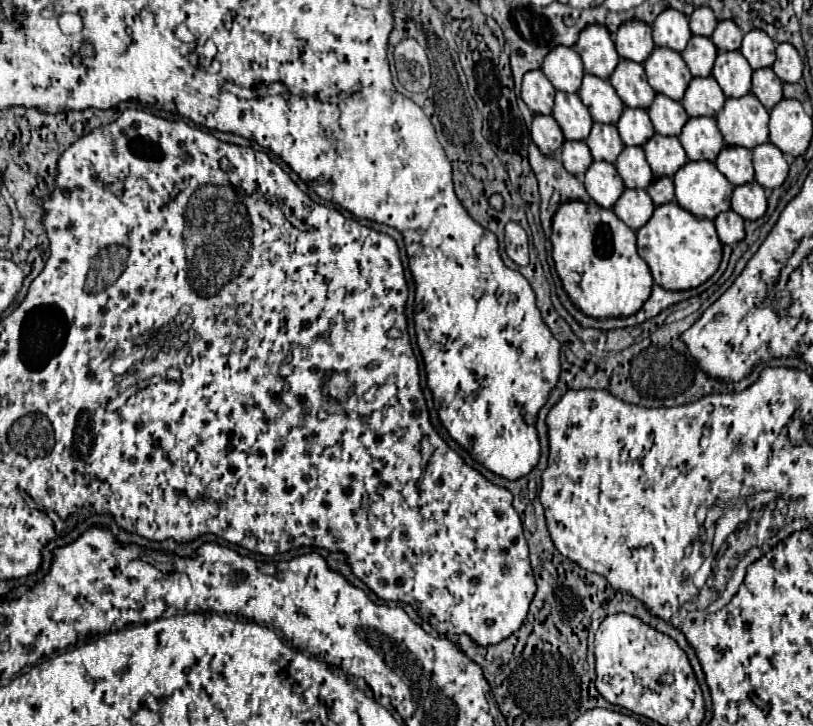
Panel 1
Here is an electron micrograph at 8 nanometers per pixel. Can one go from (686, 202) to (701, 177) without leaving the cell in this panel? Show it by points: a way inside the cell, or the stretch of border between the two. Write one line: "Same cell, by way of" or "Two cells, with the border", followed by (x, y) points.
Same cell, by way of (693, 194)

